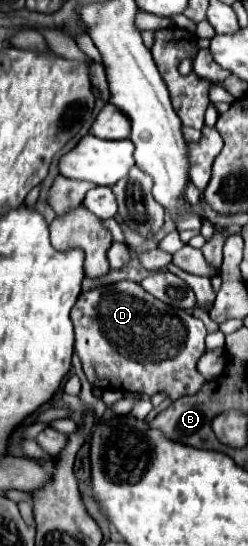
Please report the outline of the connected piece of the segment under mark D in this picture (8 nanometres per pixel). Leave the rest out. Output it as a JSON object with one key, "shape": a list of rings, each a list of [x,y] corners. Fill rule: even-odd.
{"shape":[[[119,281],[115,285],[97,287],[87,293],[81,293],[73,311],[71,311],[73,327],[75,327],[75,351],[83,363],[83,371],[93,387],[101,389],[123,389],[141,395],[157,395],[163,393],[171,401],[197,393],[205,385],[205,377],[197,371],[197,359],[205,353],[205,325],[201,319],[165,305],[151,297],[141,285],[133,281]]]}

